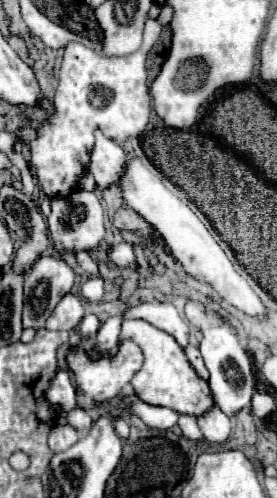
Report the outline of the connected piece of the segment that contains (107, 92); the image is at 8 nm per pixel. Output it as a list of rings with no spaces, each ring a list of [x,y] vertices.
[[[147,18],[145,20],[145,34],[143,34],[143,44],[137,52],[123,56],[123,58],[103,58],[95,50],[87,48],[81,42],[69,42],[65,46],[63,54],[63,64],[59,72],[59,86],[55,92],[53,108],[55,112],[41,122],[37,128],[37,136],[29,142],[29,170],[33,178],[39,182],[39,188],[43,190],[45,196],[49,198],[67,198],[73,192],[79,190],[79,180],[87,172],[89,162],[91,162],[91,150],[95,144],[95,130],[99,128],[105,138],[111,138],[115,142],[125,142],[131,136],[139,136],[151,114],[151,98],[149,98],[149,88],[147,88],[147,54],[157,42],[161,34],[161,22],[157,18]]]

